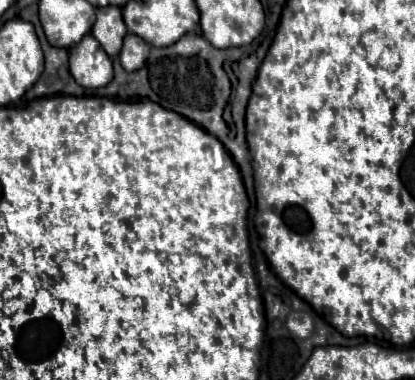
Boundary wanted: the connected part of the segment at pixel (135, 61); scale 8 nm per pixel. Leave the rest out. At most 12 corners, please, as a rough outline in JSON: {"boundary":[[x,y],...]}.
{"boundary":[[137,34],[123,38],[119,52],[125,70],[139,70],[149,44]]}

